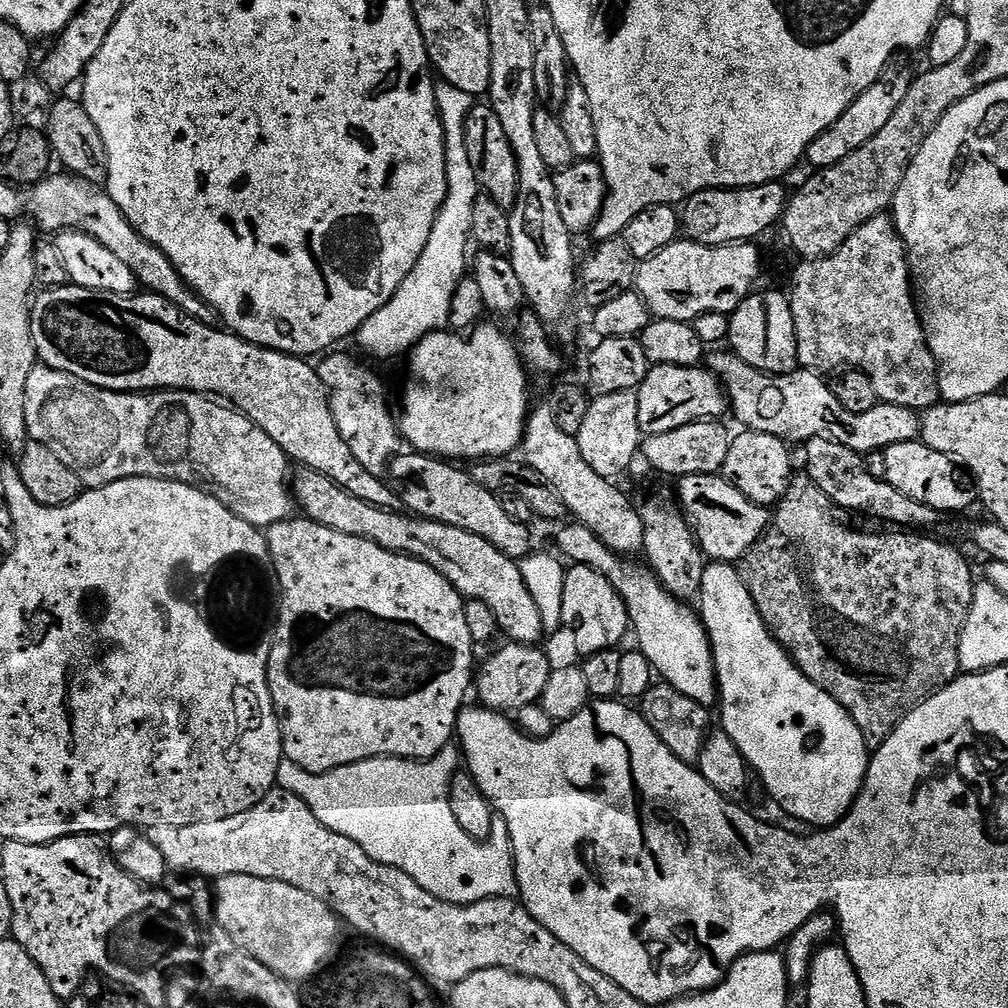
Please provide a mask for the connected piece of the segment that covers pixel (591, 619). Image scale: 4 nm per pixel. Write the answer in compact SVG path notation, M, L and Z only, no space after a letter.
M572 564L565 571L562 586L562 628L572 635L572 644L581 657L611 648L619 649L624 635L630 632L624 599L598 570L585 564Z

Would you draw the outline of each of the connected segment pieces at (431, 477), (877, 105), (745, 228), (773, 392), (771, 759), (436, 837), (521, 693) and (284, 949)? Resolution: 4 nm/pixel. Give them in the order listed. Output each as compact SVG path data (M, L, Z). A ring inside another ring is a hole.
M400 454L388 467L386 475L390 485L401 505L411 515L421 520L442 522L446 526L458 526L458 530L470 530L470 534L478 534L478 538L486 538L490 546L502 550L502 554L513 558L523 558L529 555L528 531L529 525L514 522L506 510L502 510L500 497L490 490L478 486L463 467L449 462L444 458L426 456L423 454Z
M896 67L885 68L884 73L869 88L862 90L862 94L858 94L858 98L854 98L854 102L846 106L846 114L842 114L842 118L838 118L834 126L830 126L825 132L818 134L814 142L810 142L806 157L809 169L819 170L838 166L843 160L850 158L854 150L866 146L870 138L874 138L890 123L890 117L896 113L898 105L906 99L906 93L910 91L914 79L914 72L910 69Z
M773 182L771 184L759 184L758 186L750 186L749 188L707 188L704 192L694 194L688 200L684 201L682 205L682 232L687 239L694 241L695 244L705 244L713 248L714 246L722 246L723 244L738 244L741 242L752 242L760 236L763 232L768 232L772 227L781 223L784 210L788 207L788 201L790 199L789 189L784 189L785 185L780 182Z
M731 350L716 352L711 356L712 353L707 357L706 367L723 386L731 415L736 415L744 423L741 425L747 431L774 434L785 442L793 442L792 440L807 442L819 436L829 436L832 440L842 442L842 446L850 446L850 450L861 454L883 452L885 448L894 446L898 442L920 440L921 413L917 409L880 402L866 413L851 413L835 396L833 385L829 381L824 381L827 379L823 375L811 370L787 372L785 376L769 376L768 373L759 372L754 366L742 362L742 358L738 358Z
M712 562L707 565L702 574L702 586L698 597L698 615L704 621L704 628L708 632L708 640L712 643L712 653L716 663L716 686L718 689L718 709L720 708L720 720L722 730L738 746L738 750L744 755L744 760L748 763L749 769L753 773L760 775L760 780L764 783L766 791L772 795L772 800L784 812L789 812L796 820L801 820L804 824L816 824L812 826L831 826L839 822L845 814L852 809L852 803L856 801L856 796L862 790L864 779L868 773L868 761L870 759L870 749L868 743L864 741L862 730L854 726L854 718L846 714L846 710L826 690L822 690L798 666L784 653L784 648L768 633L768 627L762 622L762 614L758 614L758 606L754 606L754 598L750 598L750 590L742 582L737 565L732 562Z
M456 746L443 748L437 756L433 756L432 759L423 762L402 760L399 758L377 758L375 760L363 760L357 764L342 766L338 770L321 773L307 772L306 770L302 770L302 766L298 766L289 760L281 759L280 765L278 766L278 774L276 775L276 787L286 790L298 798L302 798L302 802L306 802L306 806L310 806L314 818L318 818L318 822L322 822L322 826L326 826L330 830L334 830L338 834L342 834L346 838L358 842L358 846L362 846L362 850L366 850L366 854L370 854L372 860L382 862L386 866L394 866L406 874L410 874L410 878L414 878L414 882L418 882L418 886L422 886L422 890L434 894L434 898L445 900L451 904L473 904L474 902L482 902L490 898L498 898L499 896L511 897L513 893L517 891L516 863L512 857L512 843L508 837L507 828L503 826L493 827L487 842L481 842L470 838L470 834L466 834L466 830L462 830L462 826L458 826L458 822L450 810L448 787L452 781L453 772L457 771L457 769L461 767L461 764L462 752L461 749Z
M515 642L505 643L505 648L500 648L484 665L479 665L478 675L474 680L474 692L480 695L479 703L483 707L491 708L494 712L503 712L505 714L513 714L512 712L520 712L523 708L528 708L533 703L539 701L540 696L546 690L546 682L550 682L550 674L552 673L553 661L548 661L548 656L543 652L543 647L533 646L530 644L518 644Z
M250 874L221 876L214 884L214 907L216 921L222 930L226 930L226 934L230 934L230 938L234 938L238 947L289 982L308 980L318 975L320 968L326 967L340 948L340 917L318 898L314 898L314 894L306 894L306 890L298 890L298 886L286 886L286 882L250 878Z

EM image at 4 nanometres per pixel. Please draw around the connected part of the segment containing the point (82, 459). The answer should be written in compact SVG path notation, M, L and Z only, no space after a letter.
M37 366L30 374L30 382L28 383L26 426L29 437L35 443L46 446L46 450L54 450L54 455L66 466L70 466L70 470L74 470L74 474L78 474L81 485L88 490L101 488L110 482L118 482L126 478L158 478L159 480L182 482L189 484L191 488L203 488L205 492L218 498L218 502L222 502L222 506L226 506L226 510L230 510L238 518L245 520L247 524L253 524L261 530L267 530L271 524L289 519L294 512L294 496L290 491L290 472L288 476L290 461L288 455L282 450L282 446L278 446L278 442L274 442L274 438L270 438L270 434L266 434L266 430L259 428L243 412L237 412L227 403L198 392L173 392L171 390L162 392L111 392L110 390L102 390L98 386L90 386L65 372Z

